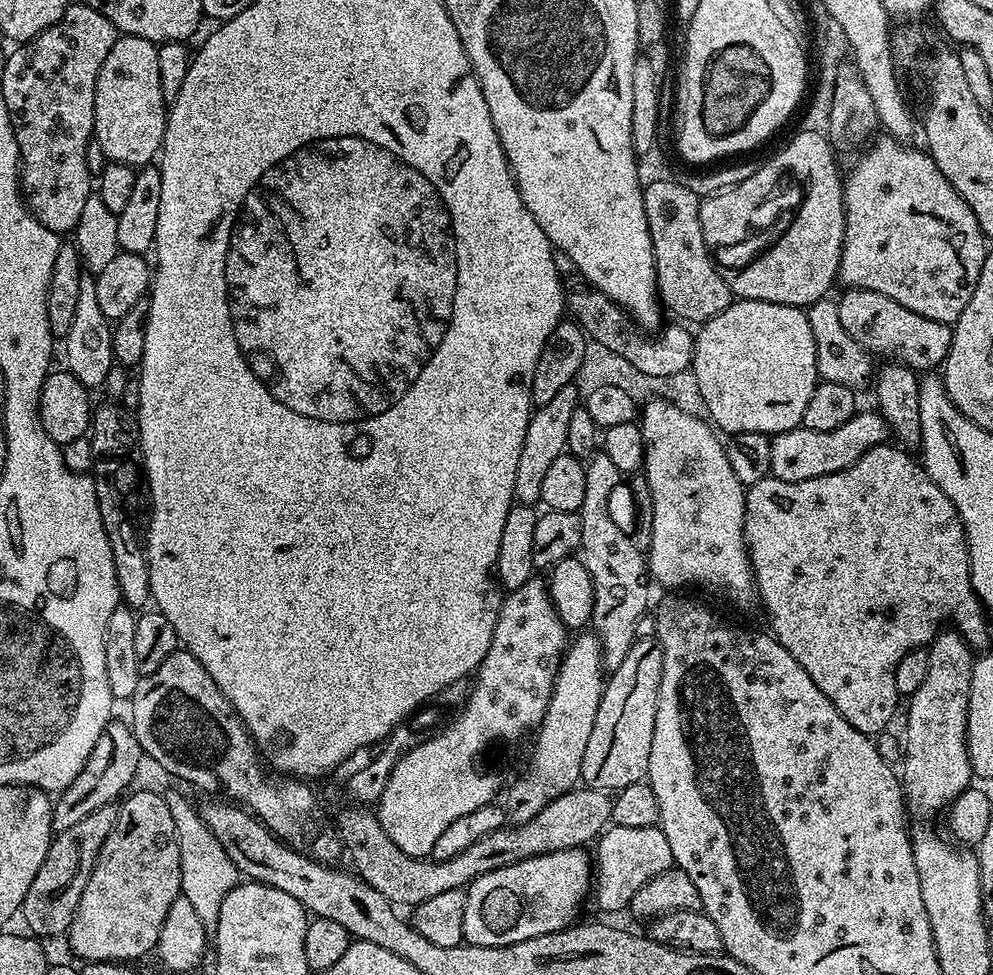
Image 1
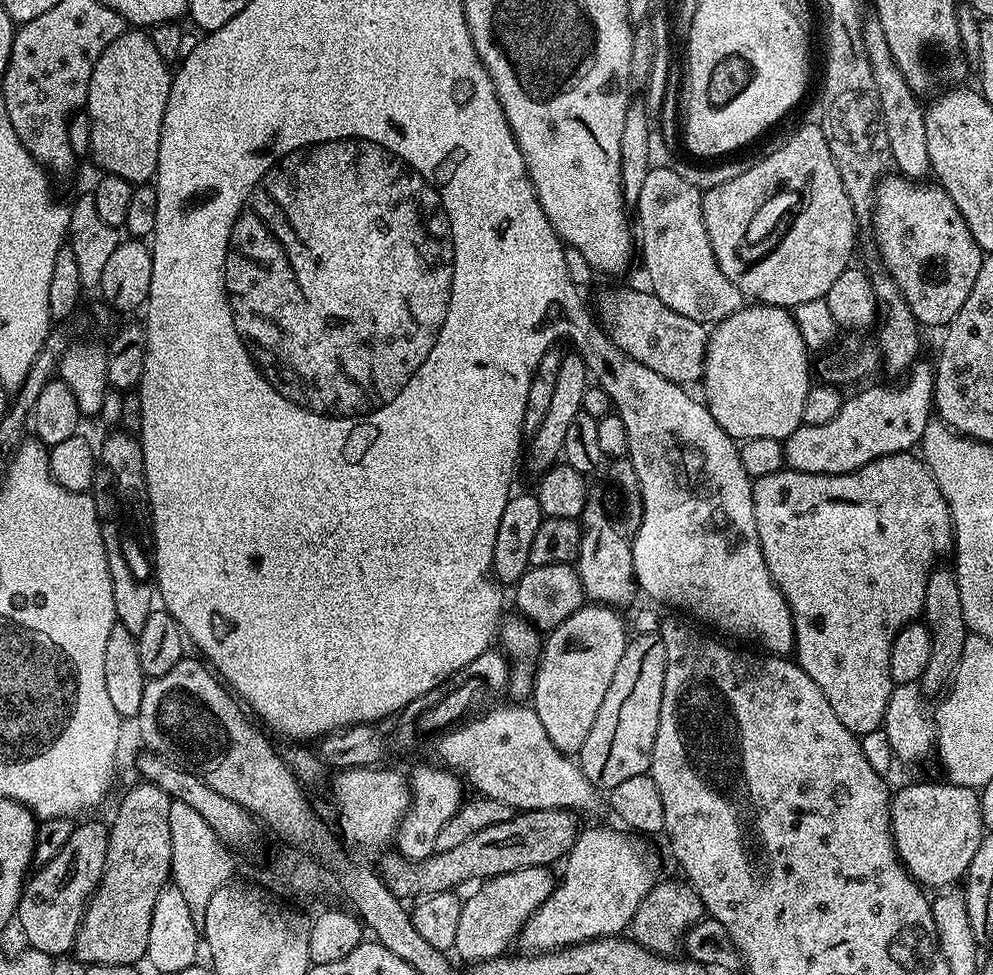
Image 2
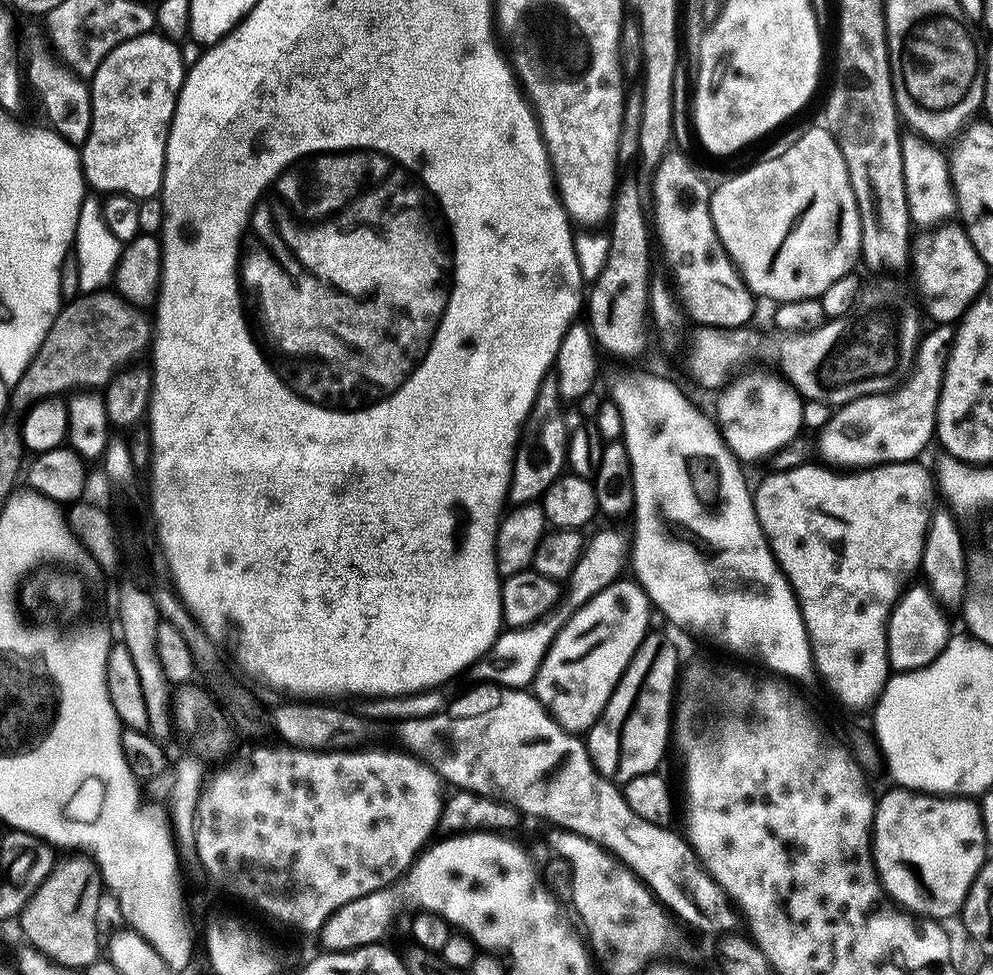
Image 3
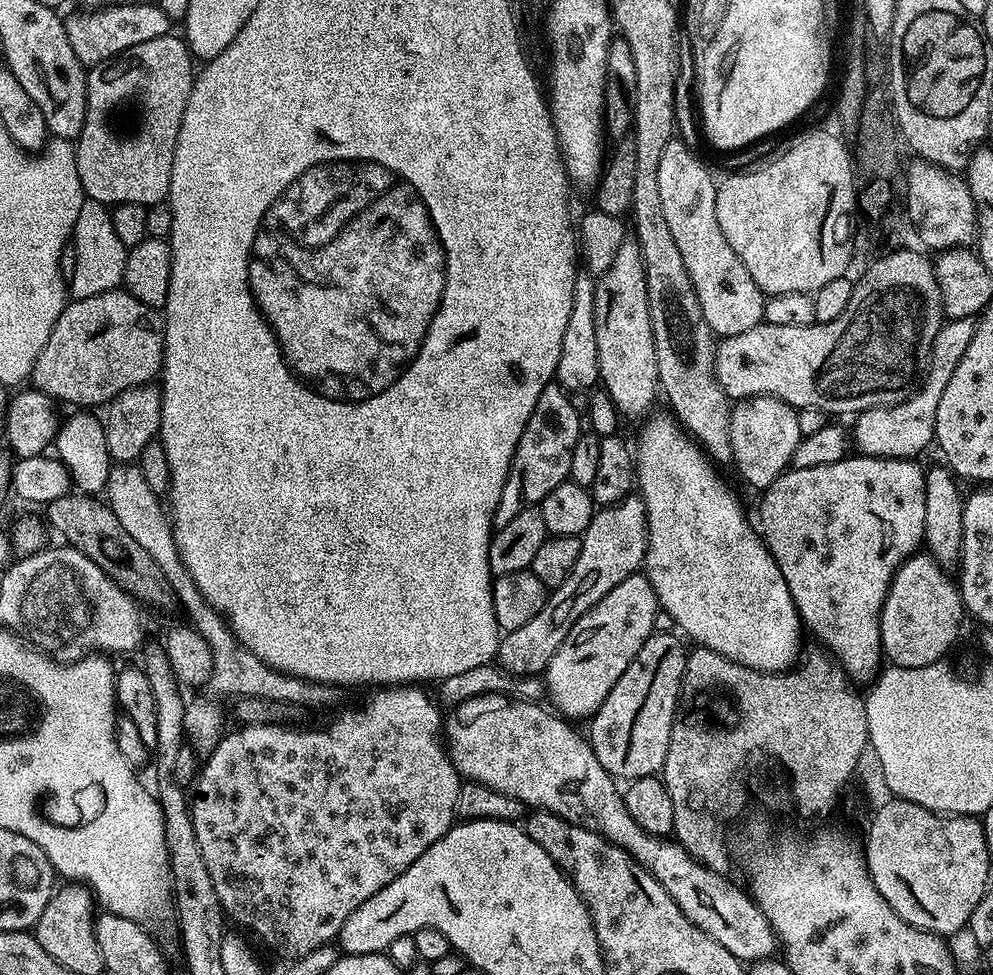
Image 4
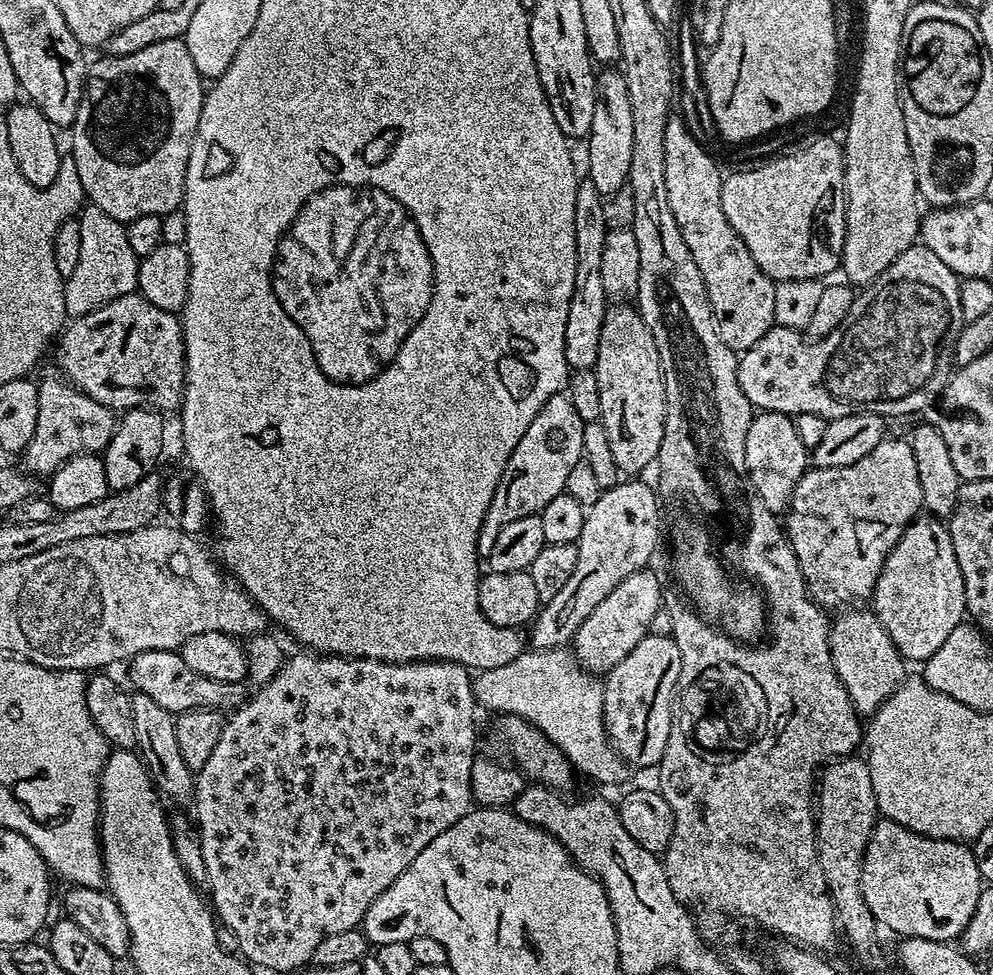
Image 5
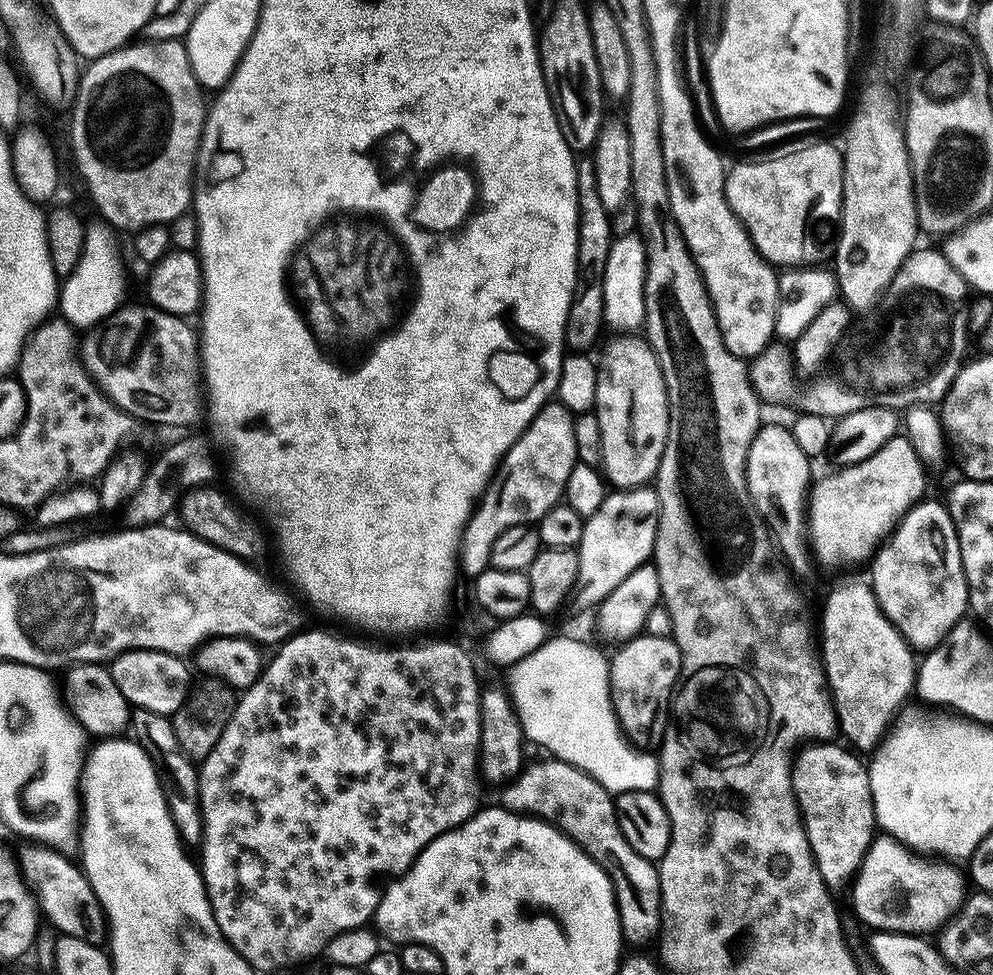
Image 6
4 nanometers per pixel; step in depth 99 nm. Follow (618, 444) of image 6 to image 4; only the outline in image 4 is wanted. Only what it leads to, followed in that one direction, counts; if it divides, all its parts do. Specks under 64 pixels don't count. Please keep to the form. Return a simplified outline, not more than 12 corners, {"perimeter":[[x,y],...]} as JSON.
{"perimeter":[[640,242],[594,290],[600,380],[625,417],[658,393]]}

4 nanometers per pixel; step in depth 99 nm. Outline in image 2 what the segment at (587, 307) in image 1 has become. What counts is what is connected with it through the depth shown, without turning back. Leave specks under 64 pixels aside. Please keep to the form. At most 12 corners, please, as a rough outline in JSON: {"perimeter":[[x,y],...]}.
{"perimeter":[[650,290],[608,293],[611,343],[667,381],[699,381],[707,327]]}

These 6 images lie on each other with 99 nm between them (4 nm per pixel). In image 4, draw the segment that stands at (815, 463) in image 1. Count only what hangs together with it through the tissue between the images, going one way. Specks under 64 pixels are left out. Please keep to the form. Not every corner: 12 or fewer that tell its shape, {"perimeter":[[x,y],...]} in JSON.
{"perimeter":[[944,322],[920,389],[868,408],[857,453],[916,458],[933,443],[942,390],[975,329]]}

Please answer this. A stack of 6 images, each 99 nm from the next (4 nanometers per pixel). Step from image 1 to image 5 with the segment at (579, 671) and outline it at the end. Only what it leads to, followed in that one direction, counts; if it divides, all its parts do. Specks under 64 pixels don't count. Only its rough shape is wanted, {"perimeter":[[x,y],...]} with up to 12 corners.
{"perimeter":[[630,574],[570,643],[589,674],[607,674],[662,608],[660,580]]}

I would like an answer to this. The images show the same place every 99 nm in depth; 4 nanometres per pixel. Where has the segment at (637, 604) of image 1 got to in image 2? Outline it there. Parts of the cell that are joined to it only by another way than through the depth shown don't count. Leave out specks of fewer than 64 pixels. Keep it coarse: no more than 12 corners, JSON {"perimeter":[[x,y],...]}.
{"perimeter":[[589,495],[574,567],[589,601],[637,595],[629,537]]}

